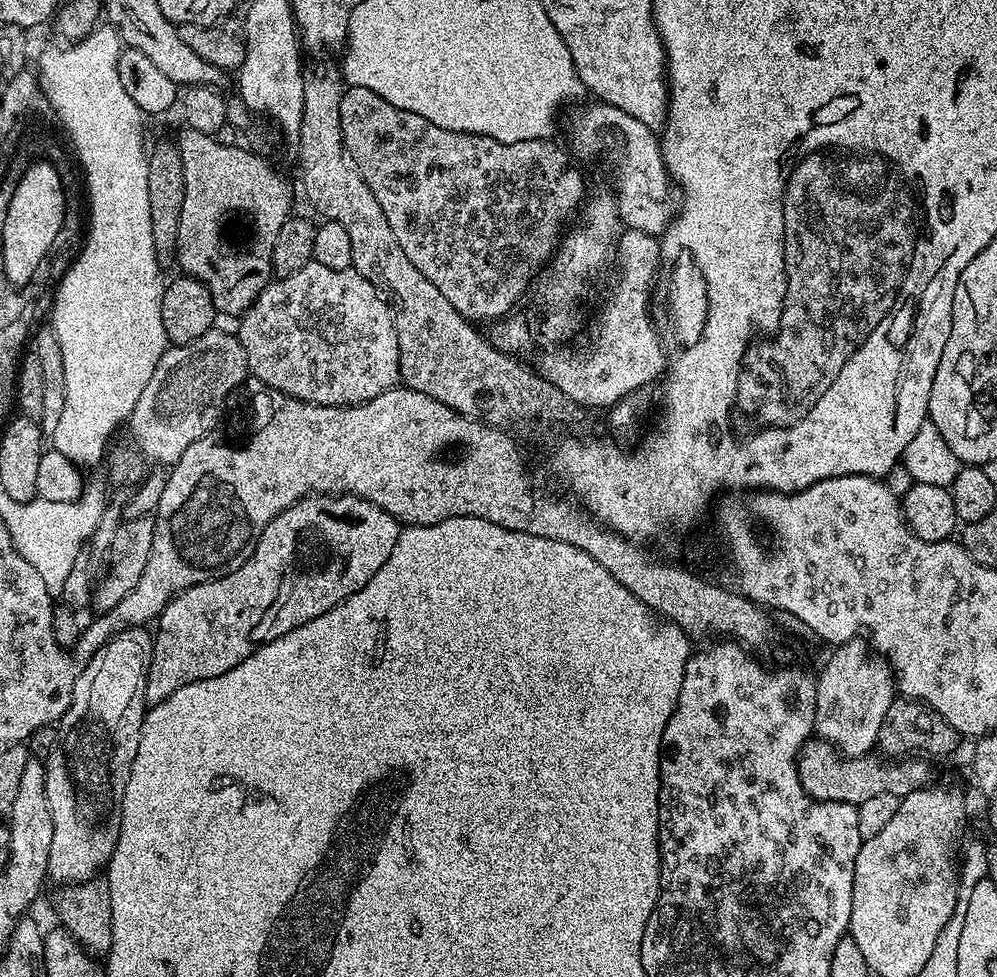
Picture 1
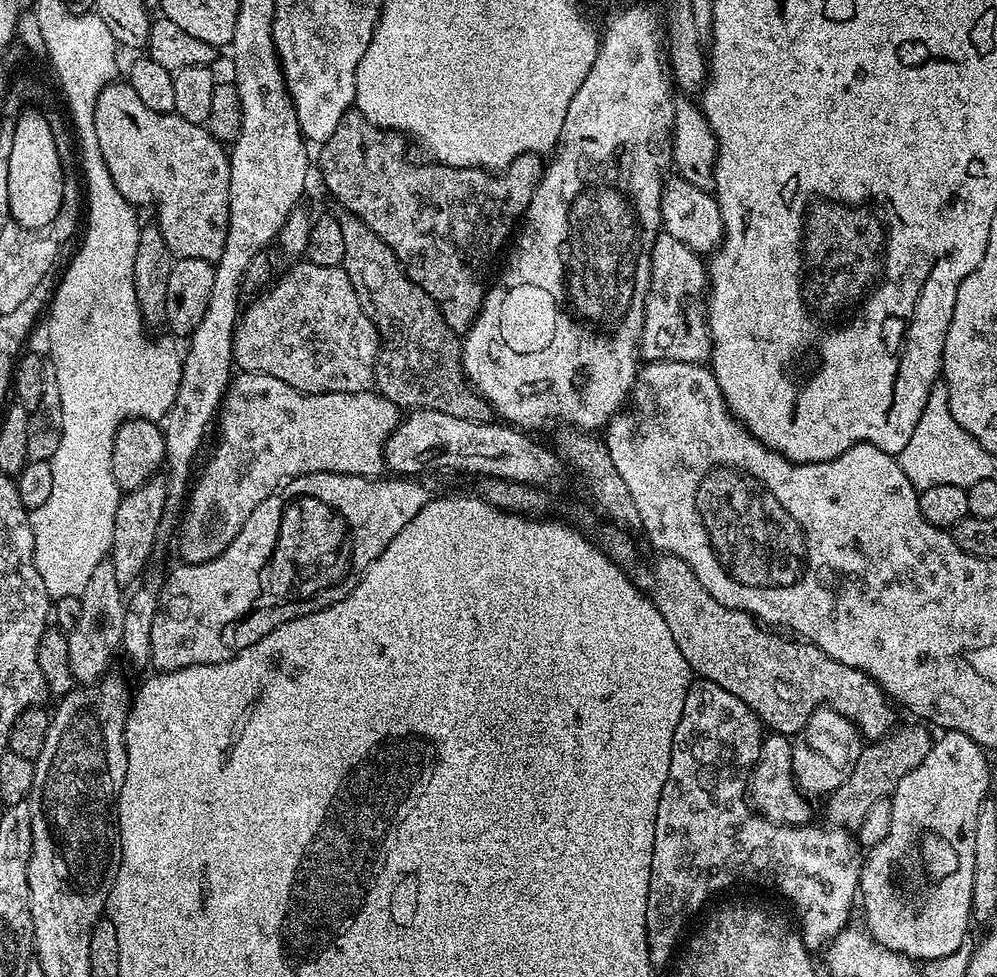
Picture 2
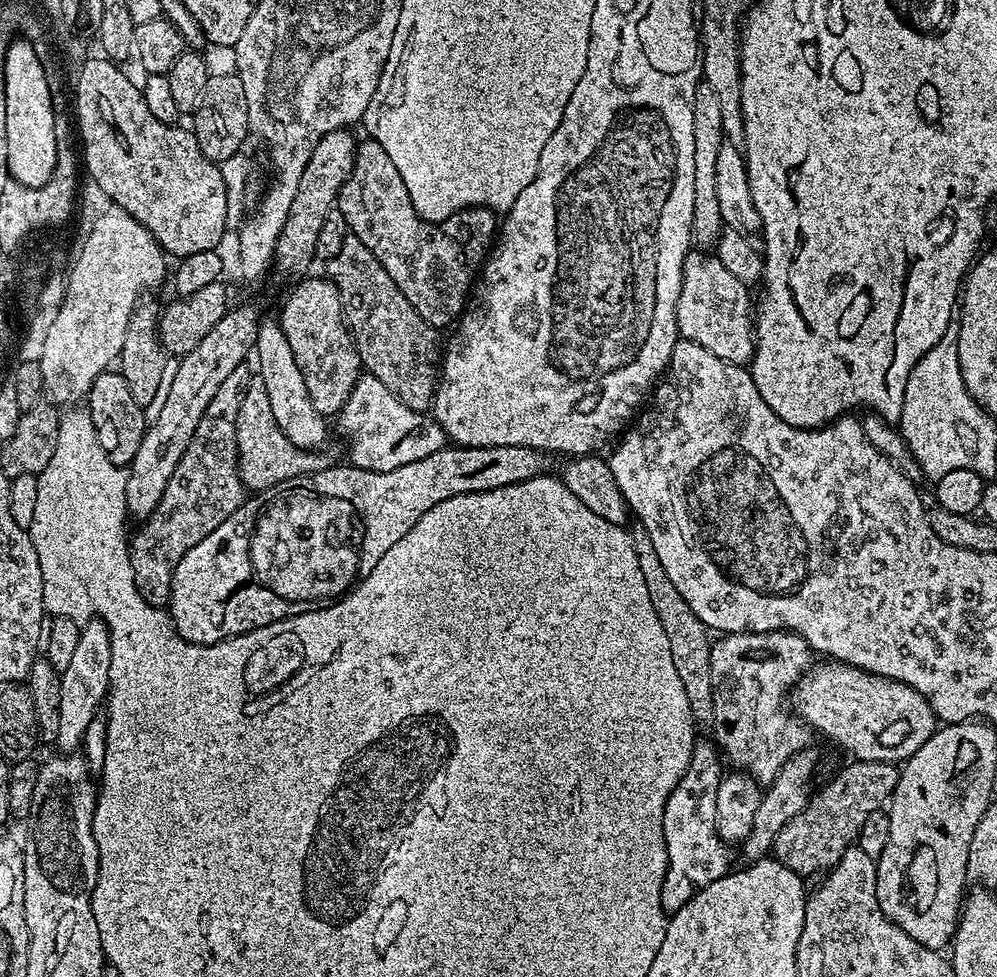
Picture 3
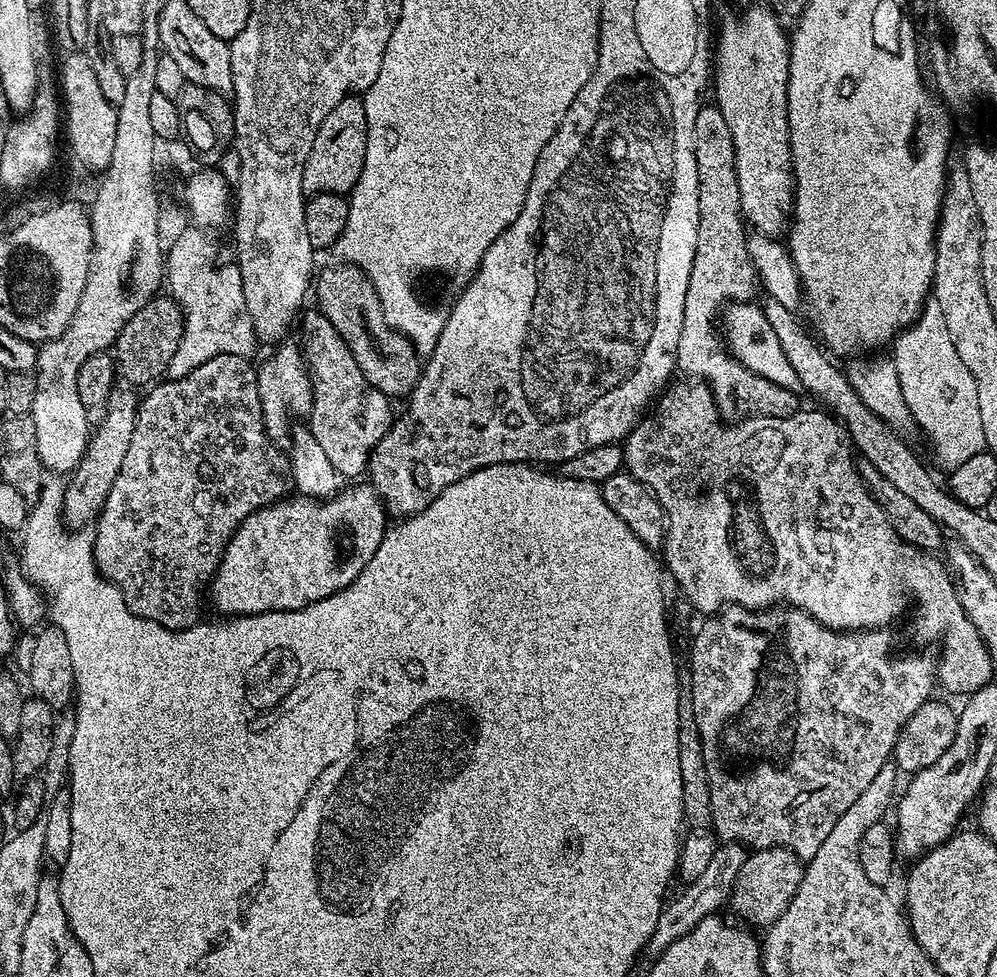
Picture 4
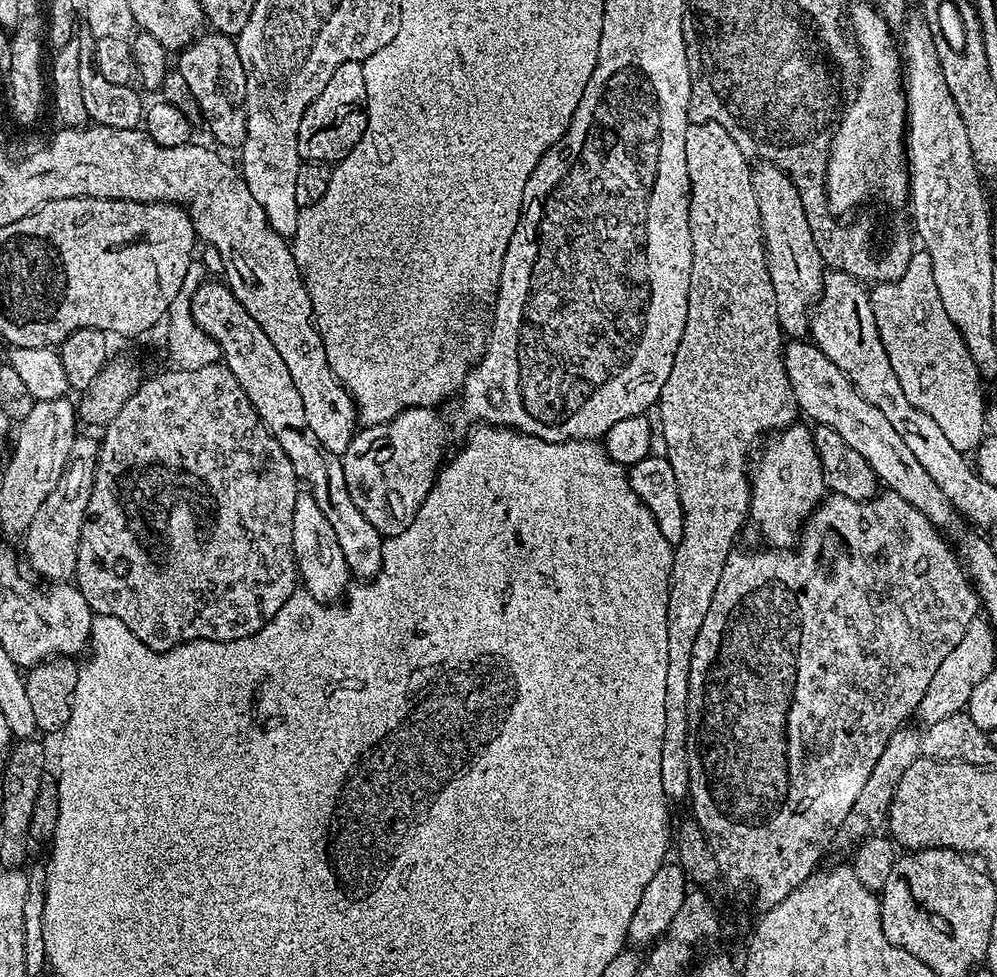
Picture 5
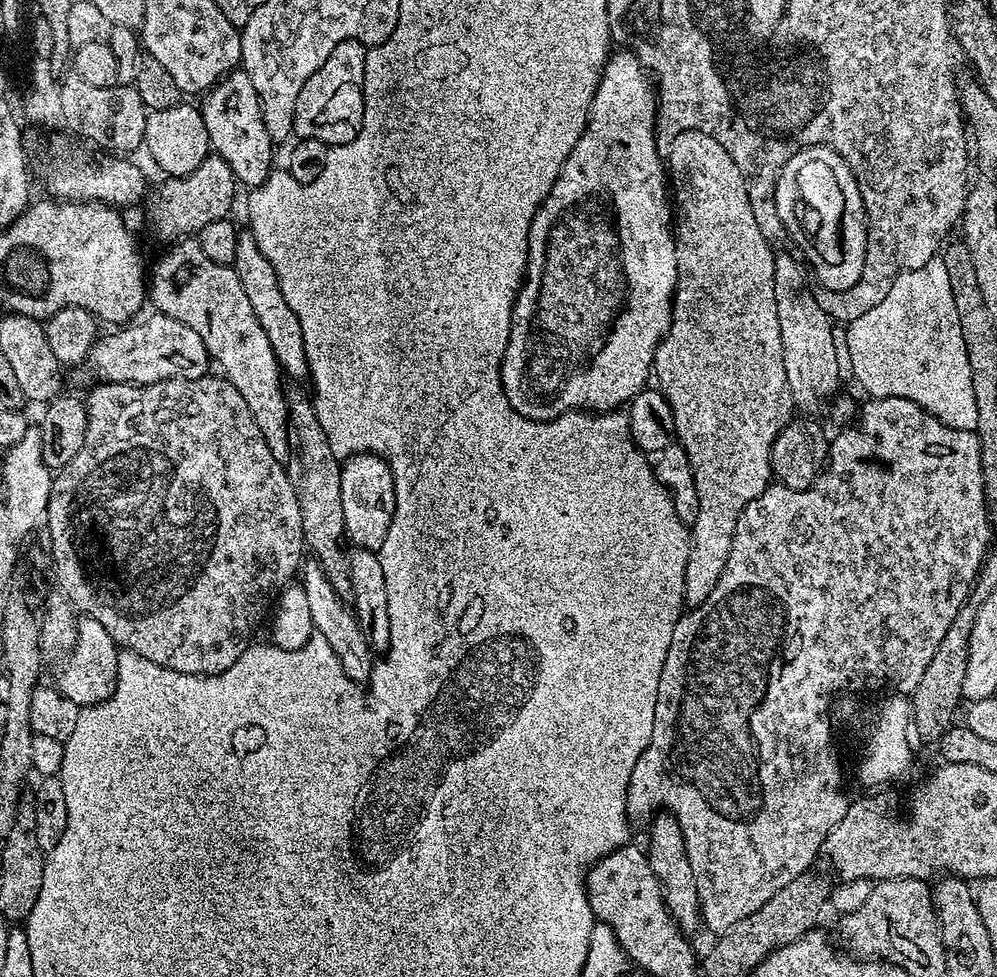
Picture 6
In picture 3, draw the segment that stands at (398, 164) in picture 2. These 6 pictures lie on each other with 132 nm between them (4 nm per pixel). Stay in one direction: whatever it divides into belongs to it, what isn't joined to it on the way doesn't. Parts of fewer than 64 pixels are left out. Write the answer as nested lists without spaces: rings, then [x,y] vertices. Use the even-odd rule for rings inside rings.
[[[371,138],[361,139],[357,143],[352,169],[340,188],[336,207],[340,209],[342,218],[346,218],[349,233],[359,238],[362,246],[366,246],[366,250],[370,250],[370,254],[374,254],[374,258],[382,262],[386,274],[394,278],[394,286],[398,286],[398,290],[406,294],[410,306],[414,306],[414,310],[422,314],[428,325],[443,330],[459,321],[469,303],[468,291],[475,280],[477,283],[498,235],[498,216],[493,209],[461,208],[440,224],[429,224],[428,221],[421,220],[410,202],[410,194],[406,190],[406,184],[402,182],[402,174],[398,174],[394,162],[390,162],[390,154],[386,154],[379,142]]]

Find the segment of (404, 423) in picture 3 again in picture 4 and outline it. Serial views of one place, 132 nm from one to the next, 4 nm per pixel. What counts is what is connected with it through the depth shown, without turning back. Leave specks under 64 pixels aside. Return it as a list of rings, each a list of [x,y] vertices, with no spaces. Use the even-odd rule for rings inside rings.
[[[318,310],[307,312],[302,316],[302,355],[312,379],[310,429],[340,478],[360,478],[365,475],[368,457],[372,455],[376,443],[392,427],[394,413],[388,405],[391,403],[389,397],[368,385],[368,379],[362,374],[362,370],[358,370],[358,362],[354,362],[354,354],[350,354],[346,342],[338,334],[338,330],[330,326],[328,319]]]

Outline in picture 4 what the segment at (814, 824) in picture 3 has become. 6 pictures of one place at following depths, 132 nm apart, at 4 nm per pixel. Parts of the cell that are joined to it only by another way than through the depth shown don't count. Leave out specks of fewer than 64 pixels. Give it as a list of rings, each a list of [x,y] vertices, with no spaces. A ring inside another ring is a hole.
[[[758,848],[745,855],[744,865],[732,889],[730,908],[740,912],[744,920],[756,919],[771,926],[786,910],[804,877],[805,861],[798,859],[789,848]]]

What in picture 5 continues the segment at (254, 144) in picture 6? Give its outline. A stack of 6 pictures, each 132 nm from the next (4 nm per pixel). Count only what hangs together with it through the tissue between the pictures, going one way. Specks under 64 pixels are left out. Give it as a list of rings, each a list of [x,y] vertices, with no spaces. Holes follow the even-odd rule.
[[[200,34],[179,53],[178,71],[190,86],[190,94],[198,102],[201,113],[208,116],[208,128],[220,144],[233,150],[244,143],[244,99],[246,98],[246,70],[236,49],[236,41],[223,34]]]

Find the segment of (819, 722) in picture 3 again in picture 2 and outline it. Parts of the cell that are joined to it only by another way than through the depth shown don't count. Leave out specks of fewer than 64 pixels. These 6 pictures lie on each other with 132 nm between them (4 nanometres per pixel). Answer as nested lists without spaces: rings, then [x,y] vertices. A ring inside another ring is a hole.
[[[667,554],[657,557],[653,564],[635,573],[634,579],[652,599],[658,614],[666,618],[682,658],[686,658],[688,667],[699,679],[714,682],[742,698],[773,733],[789,738],[803,733],[810,716],[825,705],[857,725],[861,737],[868,742],[881,740],[897,727],[893,701],[862,670],[830,658],[816,644],[769,631],[749,612],[722,606],[698,582],[685,560]]]

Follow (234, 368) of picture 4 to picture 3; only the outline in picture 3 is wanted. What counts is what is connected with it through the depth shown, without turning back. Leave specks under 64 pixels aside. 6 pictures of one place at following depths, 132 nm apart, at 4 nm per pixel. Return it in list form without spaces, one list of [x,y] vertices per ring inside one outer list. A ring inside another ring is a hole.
[[[247,363],[240,364],[238,370],[218,386],[214,402],[206,406],[206,414],[202,414],[202,422],[198,422],[198,430],[194,430],[194,438],[190,438],[190,446],[186,446],[182,462],[178,462],[178,470],[174,470],[166,486],[166,494],[162,494],[162,502],[158,502],[156,509],[137,527],[140,529],[133,536],[131,533],[128,554],[136,589],[155,608],[167,605],[172,575],[186,550],[198,546],[210,530],[218,530],[218,526],[222,526],[222,522],[226,522],[226,518],[230,518],[230,514],[234,514],[246,499],[246,489],[240,481],[236,423],[242,410],[242,398],[254,379],[253,369],[248,367]]]

